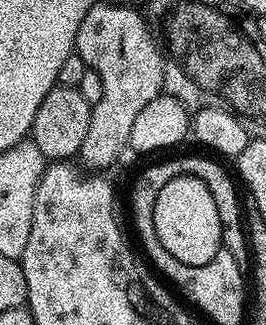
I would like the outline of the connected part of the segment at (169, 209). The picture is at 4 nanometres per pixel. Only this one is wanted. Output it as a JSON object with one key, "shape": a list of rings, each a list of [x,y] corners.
{"shape":[[[182,175],[161,193],[157,193],[157,205],[153,209],[153,225],[157,229],[157,237],[177,261],[185,265],[205,265],[211,263],[213,257],[223,247],[223,222],[217,213],[217,204],[213,201],[213,193],[205,185],[203,179],[195,175]]]}

